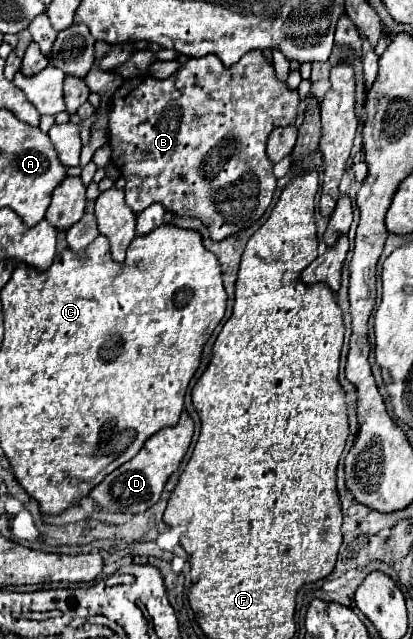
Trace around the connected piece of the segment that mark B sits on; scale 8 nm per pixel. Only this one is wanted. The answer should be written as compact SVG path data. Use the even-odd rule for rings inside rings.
M250 51L246 53L236 65L232 65L230 69L226 69L222 65L222 61L218 61L218 57L214 57L212 53L200 59L190 59L188 63L184 63L174 75L166 79L154 79L150 75L142 75L142 77L134 77L124 81L124 85L112 95L112 109L110 109L110 147L112 147L112 163L120 169L122 177L126 179L126 203L130 205L130 209L134 213L144 211L150 203L160 203L164 205L166 211L172 211L176 215L186 215L186 217L196 217L200 219L208 231L210 231L210 239L212 241L222 241L230 235L236 235L240 231L244 231L246 227L254 225L270 207L274 191L276 191L276 177L272 175L272 167L274 163L270 163L268 155L266 155L266 141L268 135L276 129L276 127L286 127L292 125L296 115L298 115L298 91L290 91L286 87L286 83L278 81L272 69L272 63L266 61L266 57L262 55L262 51Z

